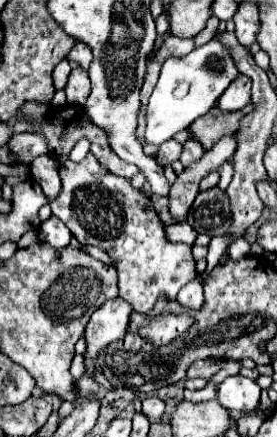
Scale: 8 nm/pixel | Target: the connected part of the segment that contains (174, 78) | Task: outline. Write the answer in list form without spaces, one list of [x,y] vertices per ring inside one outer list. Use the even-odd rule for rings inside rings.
[[[210,39],[200,49],[194,49],[186,57],[172,57],[164,61],[160,79],[154,93],[150,95],[148,113],[146,113],[146,143],[160,147],[164,141],[172,139],[178,131],[188,129],[194,119],[208,113],[216,105],[218,97],[238,75],[238,69],[232,63],[226,47],[218,39]]]

